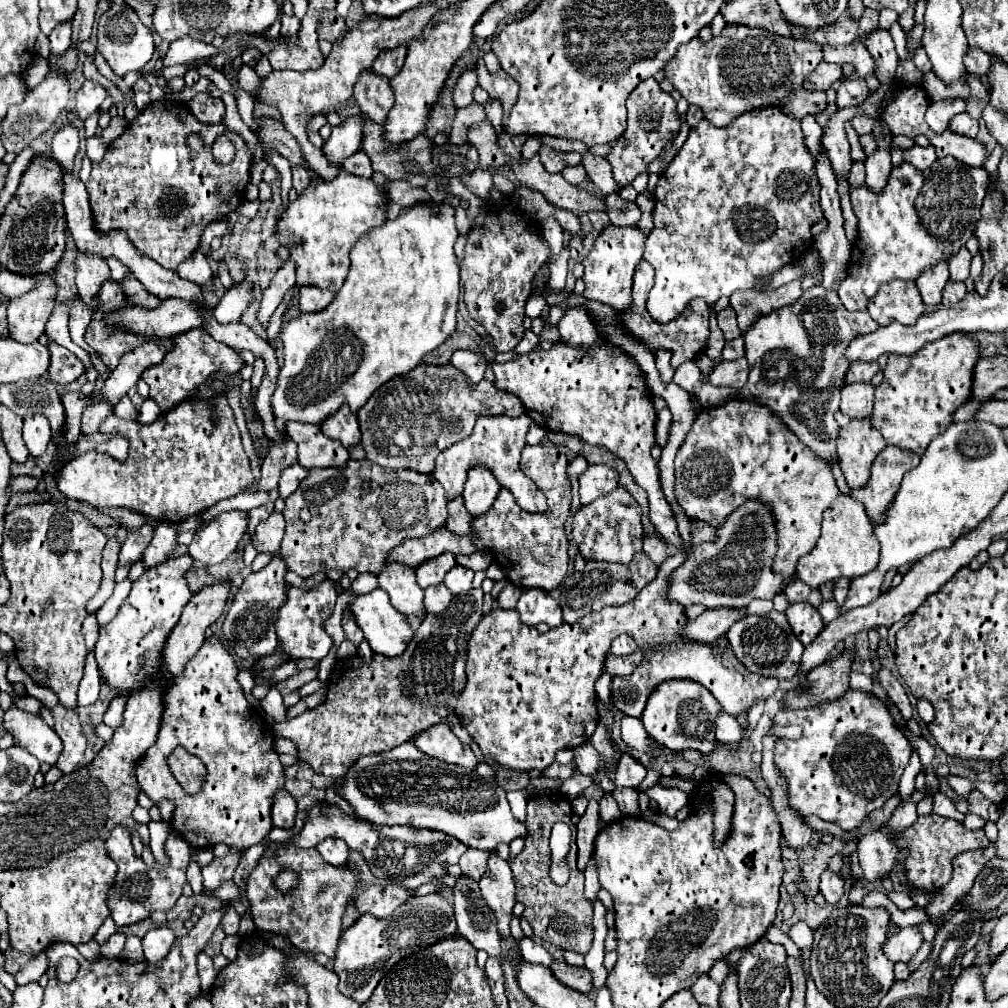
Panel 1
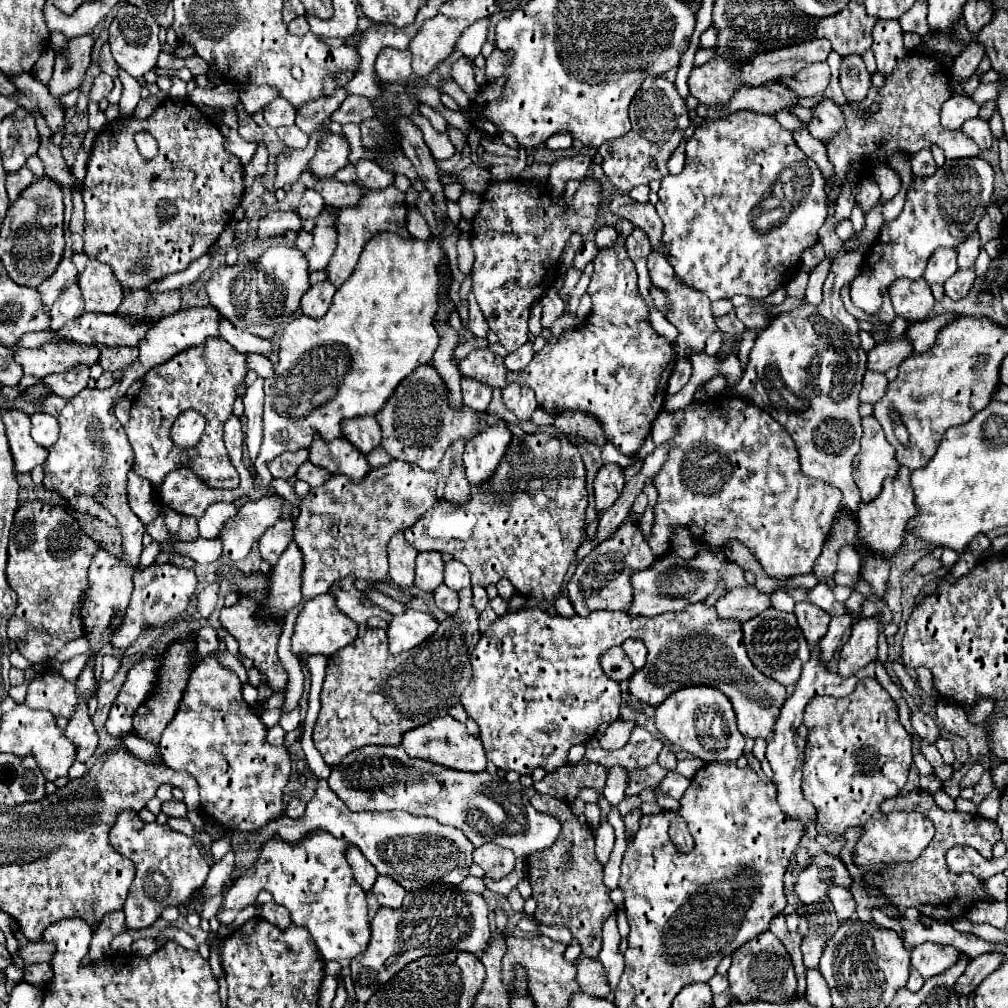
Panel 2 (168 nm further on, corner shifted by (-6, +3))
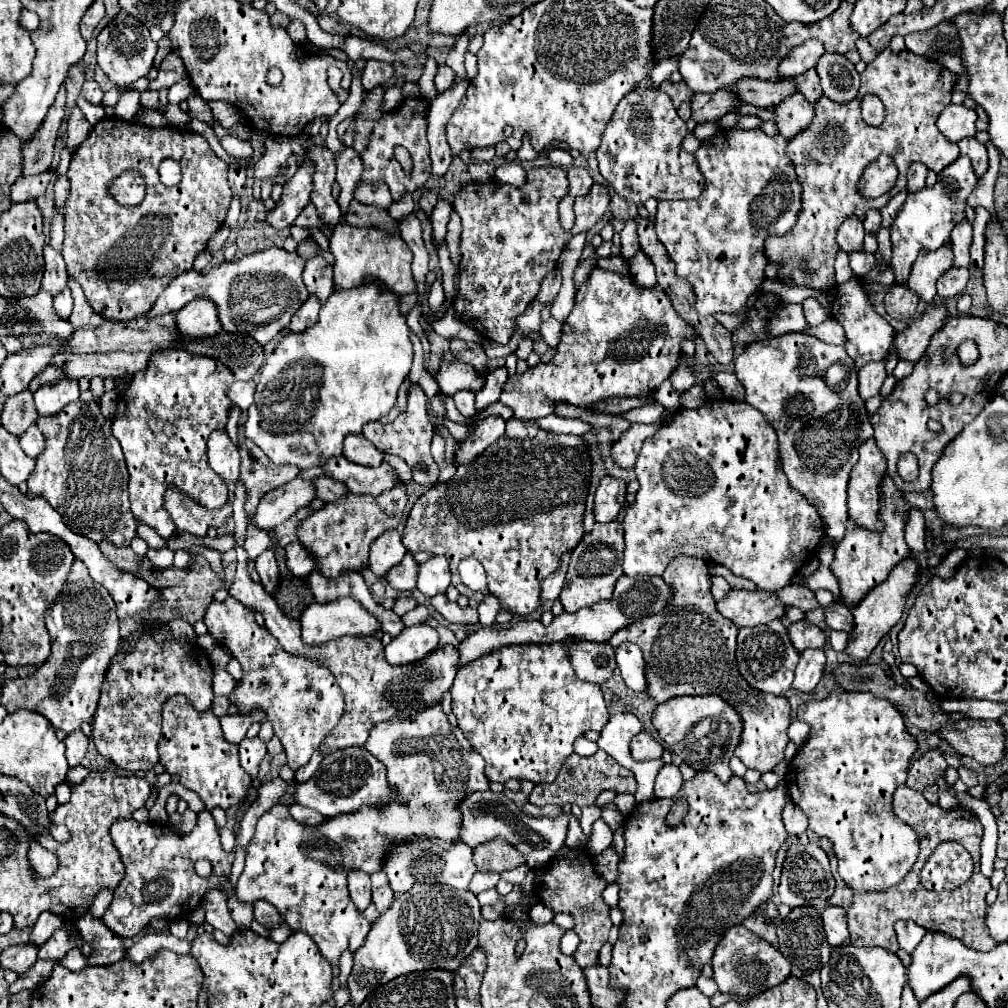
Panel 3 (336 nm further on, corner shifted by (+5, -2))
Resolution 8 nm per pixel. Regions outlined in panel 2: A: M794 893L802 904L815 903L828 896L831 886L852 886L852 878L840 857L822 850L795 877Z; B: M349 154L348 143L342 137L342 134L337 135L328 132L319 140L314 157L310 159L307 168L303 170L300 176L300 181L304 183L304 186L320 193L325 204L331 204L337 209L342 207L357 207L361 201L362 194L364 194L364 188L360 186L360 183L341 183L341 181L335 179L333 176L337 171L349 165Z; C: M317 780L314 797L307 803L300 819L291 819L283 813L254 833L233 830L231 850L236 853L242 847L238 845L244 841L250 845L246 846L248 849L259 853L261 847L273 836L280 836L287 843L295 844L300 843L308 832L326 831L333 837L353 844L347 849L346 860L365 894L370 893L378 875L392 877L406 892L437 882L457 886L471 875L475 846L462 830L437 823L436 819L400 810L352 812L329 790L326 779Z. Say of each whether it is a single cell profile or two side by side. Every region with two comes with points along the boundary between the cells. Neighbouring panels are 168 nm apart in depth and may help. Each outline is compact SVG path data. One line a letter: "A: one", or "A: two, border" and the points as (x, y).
A: one
B: two, border (307, 168), (314, 177), (332, 177)
C: two, border (353, 846), (357, 848), (379, 874)

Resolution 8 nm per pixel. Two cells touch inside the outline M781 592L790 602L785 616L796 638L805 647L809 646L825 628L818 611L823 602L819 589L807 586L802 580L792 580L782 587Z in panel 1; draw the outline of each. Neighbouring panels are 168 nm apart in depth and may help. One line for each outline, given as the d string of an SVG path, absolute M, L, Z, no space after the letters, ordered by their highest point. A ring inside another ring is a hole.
M792 580L792 582L788 582L788 584L782 587L781 592L786 595L788 602L790 602L789 604L806 602L815 608L819 608L823 602L819 589L807 586L802 580Z
M806 602L790 604L786 608L785 616L796 638L805 647L809 646L825 628L825 622L820 617L818 608Z

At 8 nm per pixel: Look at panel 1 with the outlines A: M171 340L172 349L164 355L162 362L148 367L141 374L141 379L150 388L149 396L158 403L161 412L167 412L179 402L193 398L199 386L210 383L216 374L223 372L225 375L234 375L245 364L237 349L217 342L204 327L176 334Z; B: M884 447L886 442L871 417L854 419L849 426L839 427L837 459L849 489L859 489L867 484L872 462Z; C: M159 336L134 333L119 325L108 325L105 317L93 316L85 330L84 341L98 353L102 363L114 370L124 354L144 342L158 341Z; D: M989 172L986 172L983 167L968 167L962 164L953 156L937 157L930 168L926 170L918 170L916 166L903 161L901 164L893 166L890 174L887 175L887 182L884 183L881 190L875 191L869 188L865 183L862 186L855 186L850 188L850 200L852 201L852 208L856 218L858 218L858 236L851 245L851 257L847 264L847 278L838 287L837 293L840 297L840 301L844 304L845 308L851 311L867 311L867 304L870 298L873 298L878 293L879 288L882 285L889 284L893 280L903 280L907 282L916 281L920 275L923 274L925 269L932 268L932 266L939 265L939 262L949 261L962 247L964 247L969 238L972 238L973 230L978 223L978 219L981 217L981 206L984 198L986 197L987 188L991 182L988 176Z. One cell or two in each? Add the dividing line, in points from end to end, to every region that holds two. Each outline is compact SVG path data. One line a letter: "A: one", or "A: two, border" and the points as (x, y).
A: one
B: one
C: one
D: one

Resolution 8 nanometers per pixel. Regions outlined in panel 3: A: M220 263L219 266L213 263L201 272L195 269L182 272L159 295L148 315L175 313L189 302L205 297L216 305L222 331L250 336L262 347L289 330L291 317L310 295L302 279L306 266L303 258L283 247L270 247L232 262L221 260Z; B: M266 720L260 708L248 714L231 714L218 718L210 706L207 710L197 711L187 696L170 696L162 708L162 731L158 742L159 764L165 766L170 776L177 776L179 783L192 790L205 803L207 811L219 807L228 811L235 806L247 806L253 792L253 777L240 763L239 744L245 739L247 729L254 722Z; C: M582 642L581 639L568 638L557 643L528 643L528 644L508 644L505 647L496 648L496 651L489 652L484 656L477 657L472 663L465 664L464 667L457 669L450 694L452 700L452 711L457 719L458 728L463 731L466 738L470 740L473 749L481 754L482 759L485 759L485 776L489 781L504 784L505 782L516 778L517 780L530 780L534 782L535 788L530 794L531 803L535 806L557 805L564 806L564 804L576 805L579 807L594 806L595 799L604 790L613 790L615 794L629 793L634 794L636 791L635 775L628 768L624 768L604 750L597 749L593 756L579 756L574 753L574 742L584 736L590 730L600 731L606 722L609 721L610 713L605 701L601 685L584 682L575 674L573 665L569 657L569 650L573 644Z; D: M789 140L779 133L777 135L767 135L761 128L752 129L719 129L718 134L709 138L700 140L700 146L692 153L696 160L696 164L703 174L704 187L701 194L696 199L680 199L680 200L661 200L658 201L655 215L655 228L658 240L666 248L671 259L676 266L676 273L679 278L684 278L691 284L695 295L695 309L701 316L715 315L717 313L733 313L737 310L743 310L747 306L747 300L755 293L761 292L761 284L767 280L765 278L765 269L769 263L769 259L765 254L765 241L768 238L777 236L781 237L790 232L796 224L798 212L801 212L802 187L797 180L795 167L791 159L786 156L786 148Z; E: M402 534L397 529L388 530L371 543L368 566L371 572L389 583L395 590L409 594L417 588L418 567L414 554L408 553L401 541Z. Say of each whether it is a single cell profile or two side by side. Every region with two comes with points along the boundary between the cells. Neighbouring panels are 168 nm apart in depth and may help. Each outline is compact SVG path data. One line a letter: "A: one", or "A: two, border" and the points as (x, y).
A: one
B: two, border (220, 718), (219, 723), (223, 735), (231, 742), (238, 744)
C: two, border (574, 753), (560, 766), (556, 777), (552, 781), (535, 784)
D: one
E: two, border (408, 553), (385, 575), (385, 579)

